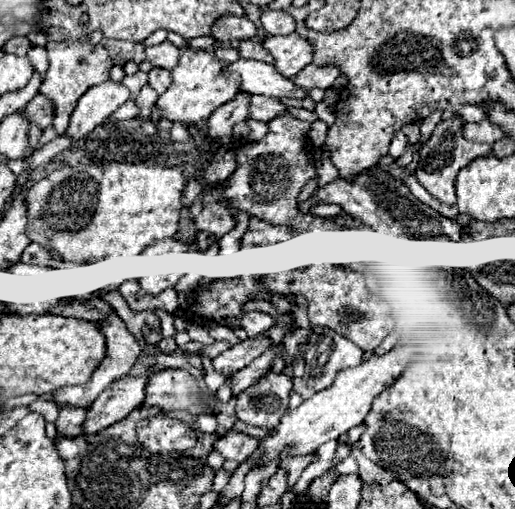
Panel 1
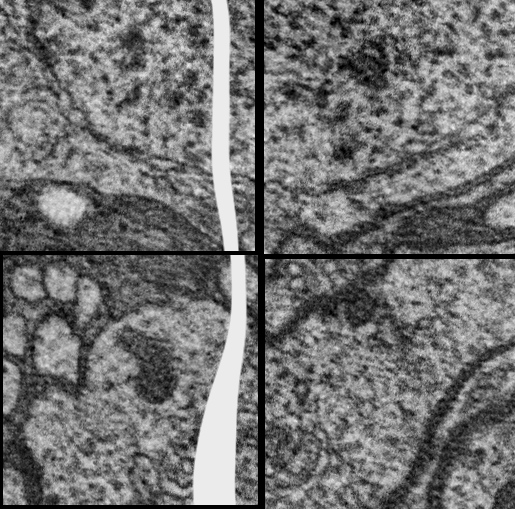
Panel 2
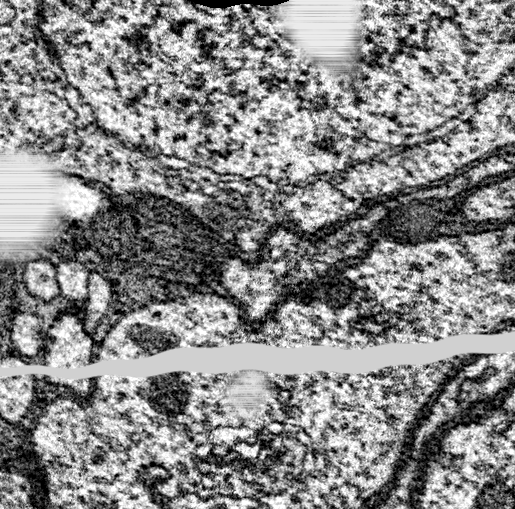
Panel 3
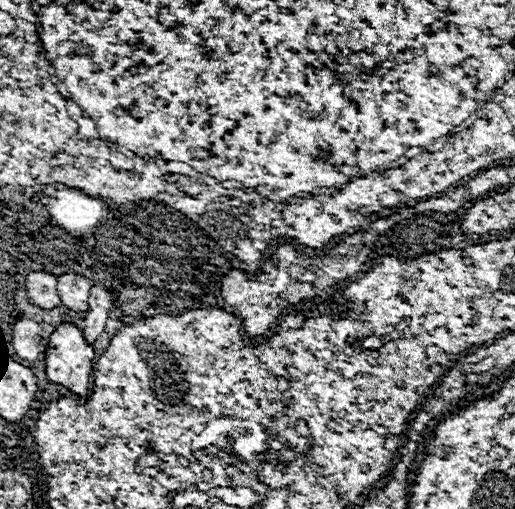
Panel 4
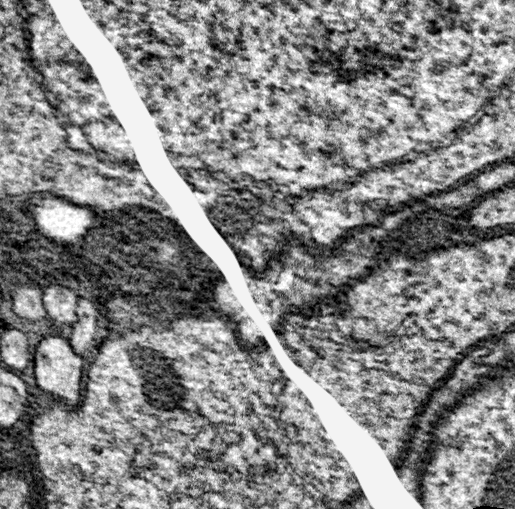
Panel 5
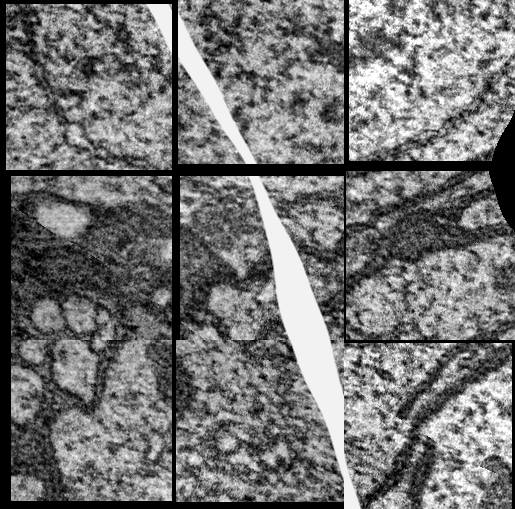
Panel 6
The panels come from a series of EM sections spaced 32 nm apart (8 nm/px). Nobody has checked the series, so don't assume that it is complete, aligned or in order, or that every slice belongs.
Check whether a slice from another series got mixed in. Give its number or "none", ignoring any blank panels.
1

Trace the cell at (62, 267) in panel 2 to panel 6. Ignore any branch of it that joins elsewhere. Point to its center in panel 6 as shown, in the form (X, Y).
(81, 312)

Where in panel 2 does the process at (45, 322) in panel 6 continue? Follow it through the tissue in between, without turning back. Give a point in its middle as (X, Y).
(26, 281)

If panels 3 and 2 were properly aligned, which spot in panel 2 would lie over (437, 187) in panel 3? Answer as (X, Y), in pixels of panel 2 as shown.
(458, 196)

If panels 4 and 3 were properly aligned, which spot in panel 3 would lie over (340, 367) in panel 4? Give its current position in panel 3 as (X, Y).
(341, 378)

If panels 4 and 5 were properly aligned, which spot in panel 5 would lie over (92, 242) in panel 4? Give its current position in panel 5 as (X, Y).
(78, 251)

